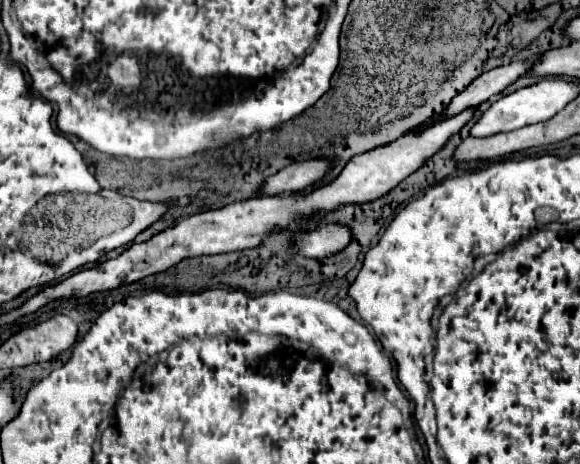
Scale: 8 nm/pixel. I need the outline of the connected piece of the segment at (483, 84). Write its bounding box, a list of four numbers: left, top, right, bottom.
[413,60,531,132]

